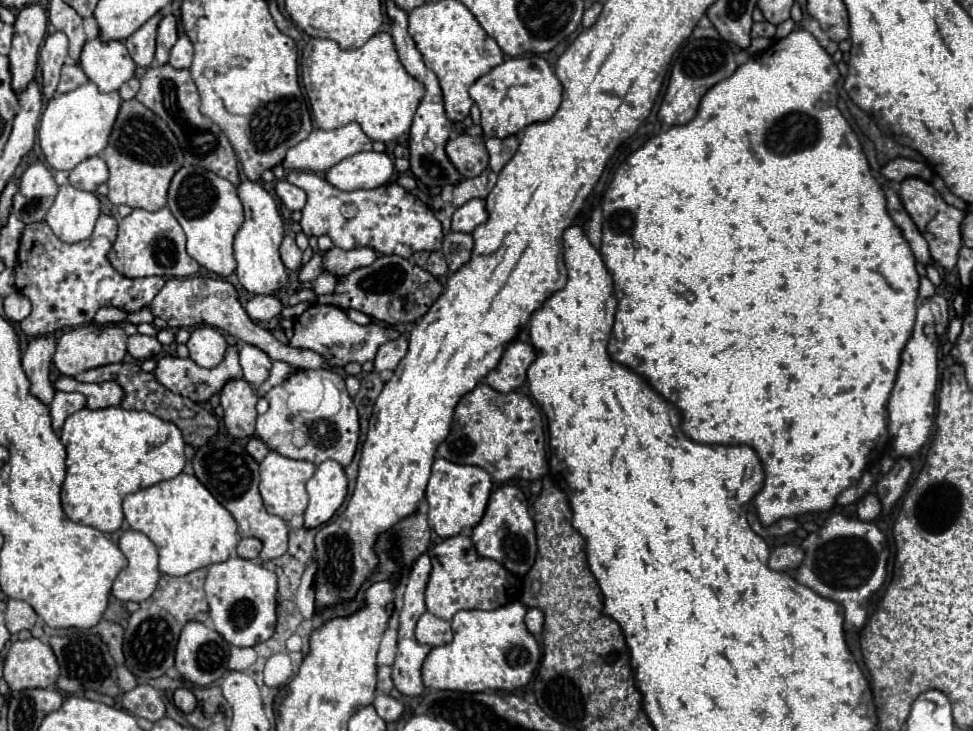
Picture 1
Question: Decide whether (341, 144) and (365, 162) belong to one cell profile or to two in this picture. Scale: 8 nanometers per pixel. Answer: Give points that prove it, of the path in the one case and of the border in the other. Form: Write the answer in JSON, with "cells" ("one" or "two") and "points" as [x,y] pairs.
{"cells":"two","points":[[324,174],[328,169],[340,163],[340,161],[356,153],[372,150]]}

